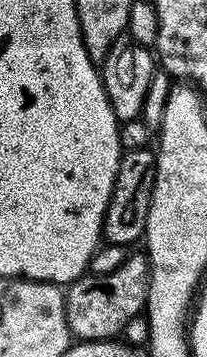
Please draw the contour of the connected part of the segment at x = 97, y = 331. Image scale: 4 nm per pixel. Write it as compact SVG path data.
M134 254L127 255L124 262L120 262L120 266L116 266L116 270L112 270L112 274L100 274L95 276L93 274L83 274L79 280L72 281L71 284L65 289L64 295L66 298L66 318L68 320L68 326L70 327L71 337L77 338L79 341L83 340L113 340L121 337L126 331L126 327L131 324L132 321L139 319L146 311L146 294L149 288L149 262L145 255Z

